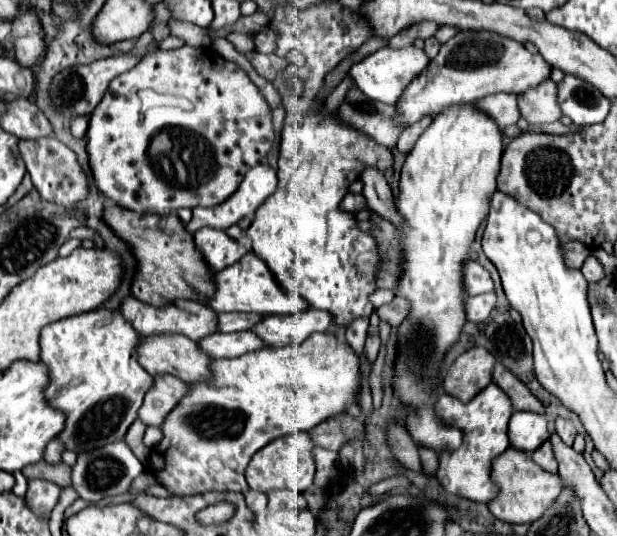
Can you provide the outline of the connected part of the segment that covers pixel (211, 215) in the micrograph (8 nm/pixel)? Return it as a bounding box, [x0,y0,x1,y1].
[186,163,276,233]

